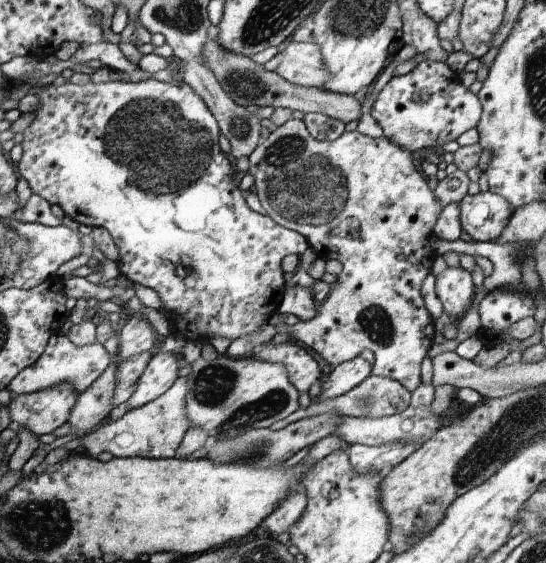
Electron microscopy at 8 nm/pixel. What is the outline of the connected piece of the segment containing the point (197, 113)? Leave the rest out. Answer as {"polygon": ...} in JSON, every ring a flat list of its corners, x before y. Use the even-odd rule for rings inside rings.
{"polygon":[[148,79,145,82,138,82,136,84,130,82,102,82,99,84,94,84,90,82,81,86,80,84,67,82,62,84,62,86,40,86,36,88,35,94,40,98,42,106,36,110,37,116,33,124,23,133,24,142,22,143,22,148,24,149,24,154,20,162,17,163,19,167,20,177,26,180,28,187,32,189,33,195,42,196,51,206,58,205,63,211,64,215,70,217,73,221,78,222,80,225,85,225,86,227,99,227,106,228,108,233,112,236,114,243,119,251,119,271,120,274,124,275,127,279,133,283,143,285,144,287,151,288,158,293,160,297,160,304,162,305,159,309,161,313,166,317,168,321,168,326,170,327,171,336,180,336,180,338,187,339,187,341,201,342,209,339,210,336,220,336,222,338,227,338,228,340,235,341,243,337,248,337,253,333,256,333,276,312,274,306,280,306,282,301,282,296,285,296,284,291,284,280,282,280,282,270,280,270,280,260,290,255,296,255,301,257,304,252,309,248,309,243,306,236,300,234,298,231,292,231,287,227,280,226,276,223,274,219,269,218,267,215,262,213,253,212,246,202,244,202,244,194,240,192,240,188,230,182,232,180,232,164,230,160,226,160,226,156,222,154,220,146,218,146,218,138,220,138,220,126,219,122,215,118,215,114,208,110,208,106,204,103,203,98,188,84,181,83,180,86,174,86,174,84,167,84,164,82,159,82,154,79]]}

